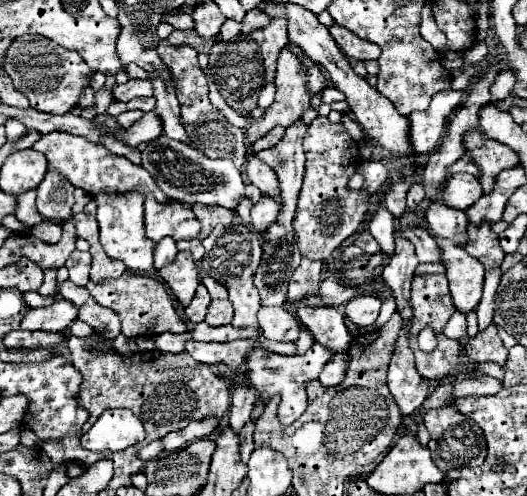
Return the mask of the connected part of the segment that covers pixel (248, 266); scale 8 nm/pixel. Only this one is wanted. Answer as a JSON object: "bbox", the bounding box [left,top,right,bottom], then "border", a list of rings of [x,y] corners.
{"bbox":[201,216,263,328],"border":[[[235,216],[231,226],[215,226],[213,232],[203,240],[203,246],[205,246],[205,256],[201,262],[201,272],[225,284],[225,288],[229,290],[229,300],[235,308],[235,318],[231,324],[235,328],[247,328],[247,326],[259,328],[257,310],[261,306],[261,300],[253,284],[253,276],[261,262],[261,252],[263,252],[259,234],[255,234],[255,230],[249,224],[243,224],[241,218]]]}

